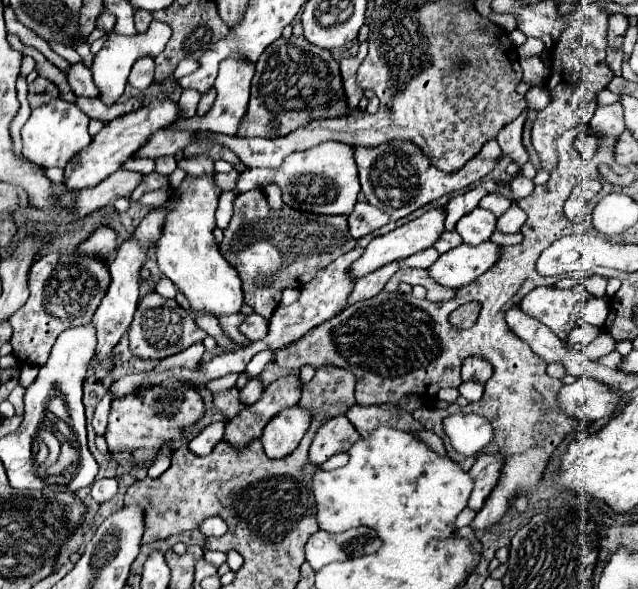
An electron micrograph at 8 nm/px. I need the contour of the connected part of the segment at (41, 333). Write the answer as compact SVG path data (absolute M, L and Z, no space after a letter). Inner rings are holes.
M48 253L30 269L30 297L10 317L14 327L12 347L14 357L28 365L44 365L58 335L70 327L80 327L92 321L100 301L110 285L108 263L98 255L78 253Z

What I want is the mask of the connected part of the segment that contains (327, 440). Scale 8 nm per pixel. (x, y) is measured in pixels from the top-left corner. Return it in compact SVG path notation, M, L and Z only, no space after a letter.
M344 415L332 417L316 431L308 451L308 461L312 465L322 465L332 455L348 451L352 443L356 443L358 439L360 439L358 431Z

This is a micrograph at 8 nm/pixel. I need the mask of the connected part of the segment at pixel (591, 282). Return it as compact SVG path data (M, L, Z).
M592 275L588 279L584 279L584 287L594 295L594 297L602 297L606 299L606 277L600 277L600 275Z

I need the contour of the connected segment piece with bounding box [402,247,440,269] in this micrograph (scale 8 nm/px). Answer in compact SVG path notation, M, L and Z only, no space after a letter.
M430 247L430 249L422 249L422 251L418 251L418 253L410 255L410 257L406 257L406 259L402 261L402 265L406 265L406 267L422 267L422 269L428 269L438 257L440 257L438 251L436 251L434 247Z

